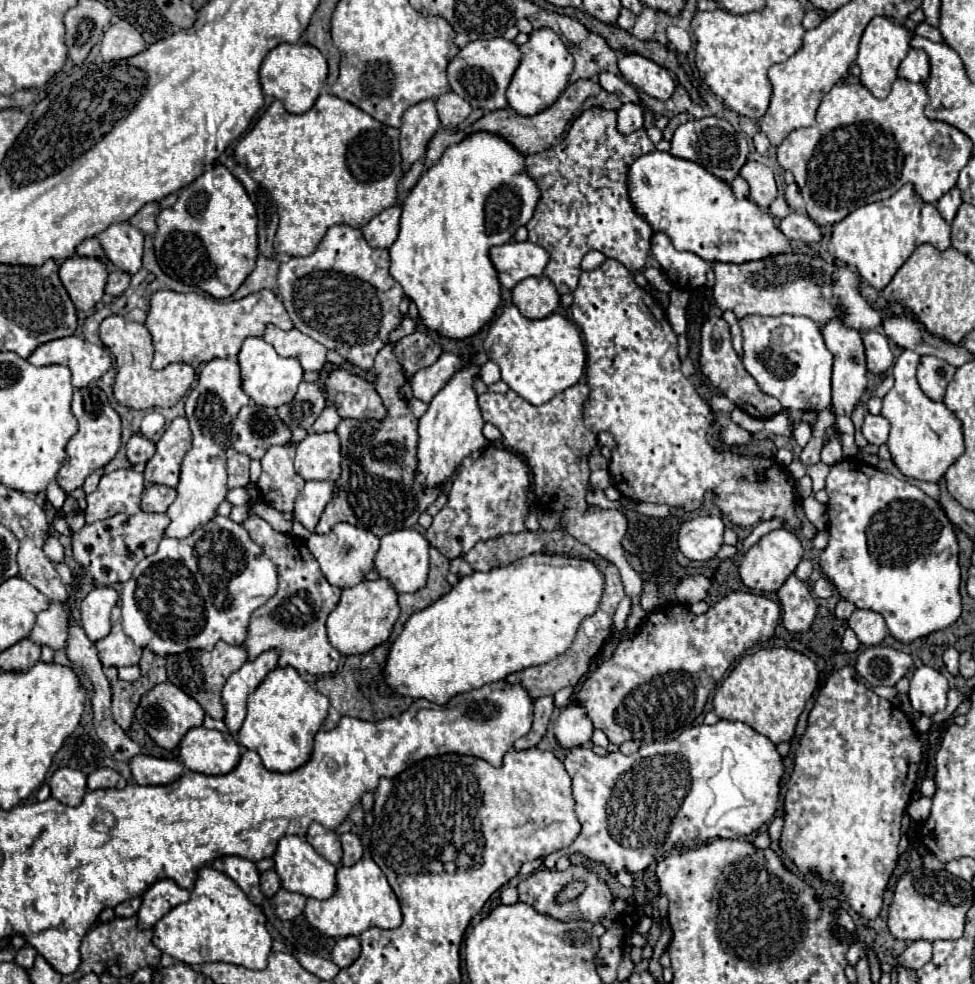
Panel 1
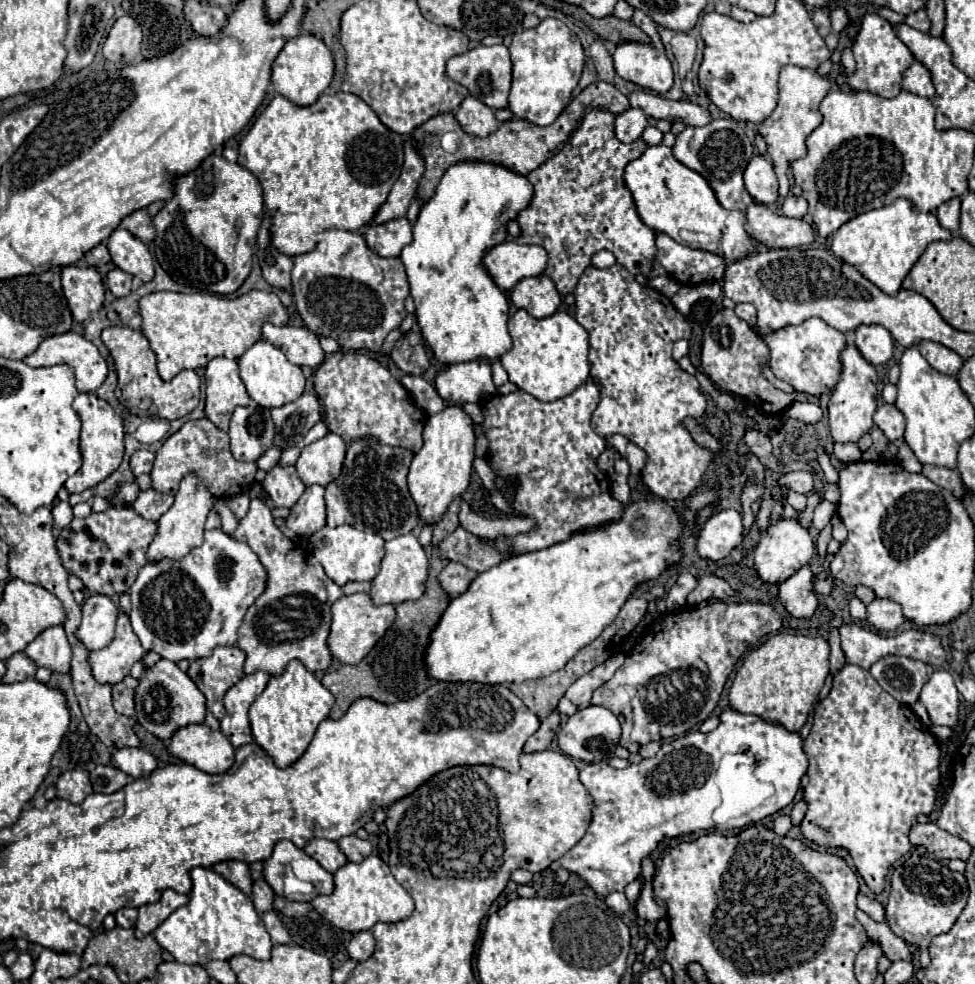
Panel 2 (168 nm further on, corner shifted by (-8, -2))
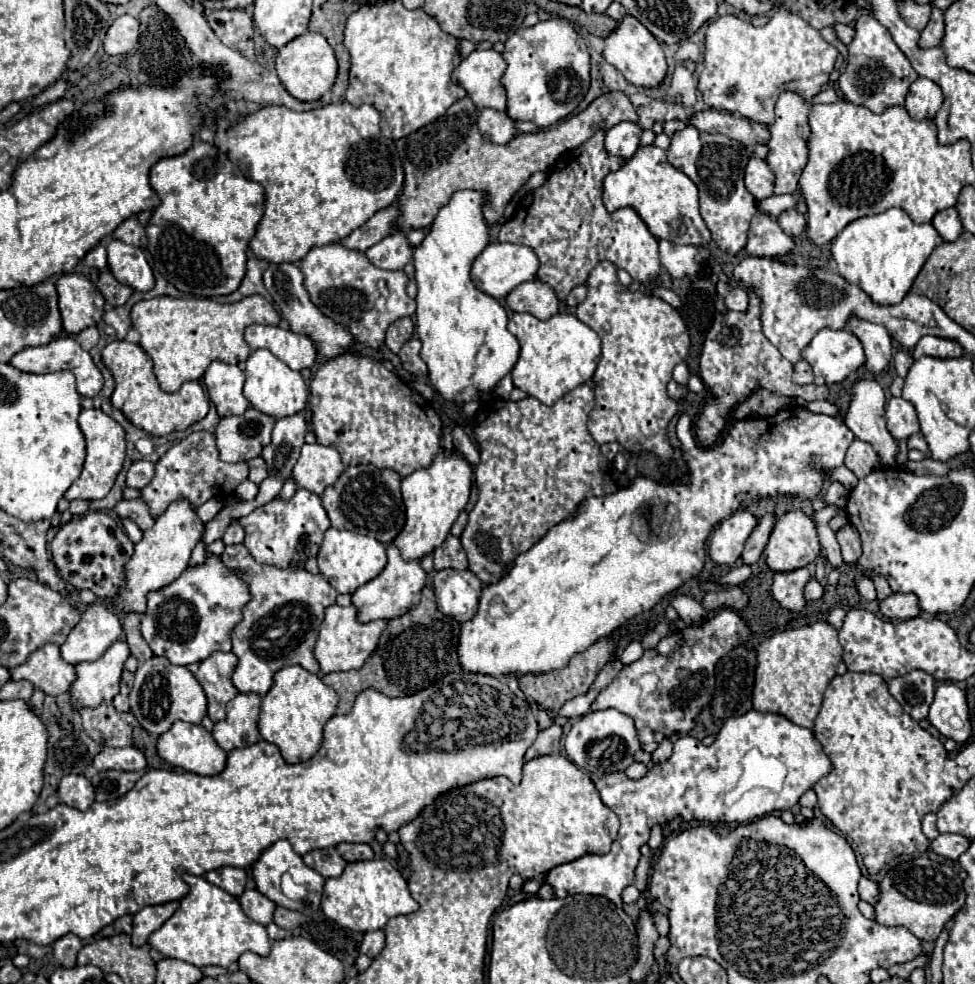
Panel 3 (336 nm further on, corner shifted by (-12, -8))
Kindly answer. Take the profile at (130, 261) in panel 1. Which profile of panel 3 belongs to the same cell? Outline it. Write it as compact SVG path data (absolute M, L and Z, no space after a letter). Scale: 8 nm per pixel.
M111 240L107 244L107 262L113 276L133 290L147 292L155 286L151 266L141 248L129 246L121 240Z

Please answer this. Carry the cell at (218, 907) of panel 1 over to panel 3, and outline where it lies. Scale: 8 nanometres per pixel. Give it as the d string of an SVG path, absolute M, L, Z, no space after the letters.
M183 874L183 880L189 884L189 894L181 900L179 910L149 936L149 944L155 950L167 958L177 958L197 968L209 964L227 968L231 962L237 962L237 958L247 950L259 956L269 956L271 942L267 930L245 916L235 896L209 884L205 876Z

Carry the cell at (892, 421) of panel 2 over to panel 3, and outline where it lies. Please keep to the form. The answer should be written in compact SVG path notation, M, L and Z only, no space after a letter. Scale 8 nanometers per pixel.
M891 398L885 406L887 430L895 440L907 440L911 434L919 432L919 422L915 408L903 398Z

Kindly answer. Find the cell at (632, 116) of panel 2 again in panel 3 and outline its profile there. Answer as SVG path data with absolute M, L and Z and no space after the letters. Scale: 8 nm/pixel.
M619 122L605 134L605 148L609 154L631 158L639 148L639 136L643 128L635 122Z

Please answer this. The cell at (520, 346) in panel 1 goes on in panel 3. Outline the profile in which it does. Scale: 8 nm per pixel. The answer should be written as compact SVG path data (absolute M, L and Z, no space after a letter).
M513 314L509 332L521 344L519 360L511 370L513 384L543 404L553 406L561 396L593 378L601 356L601 338L573 314L555 314L545 322L531 314Z

